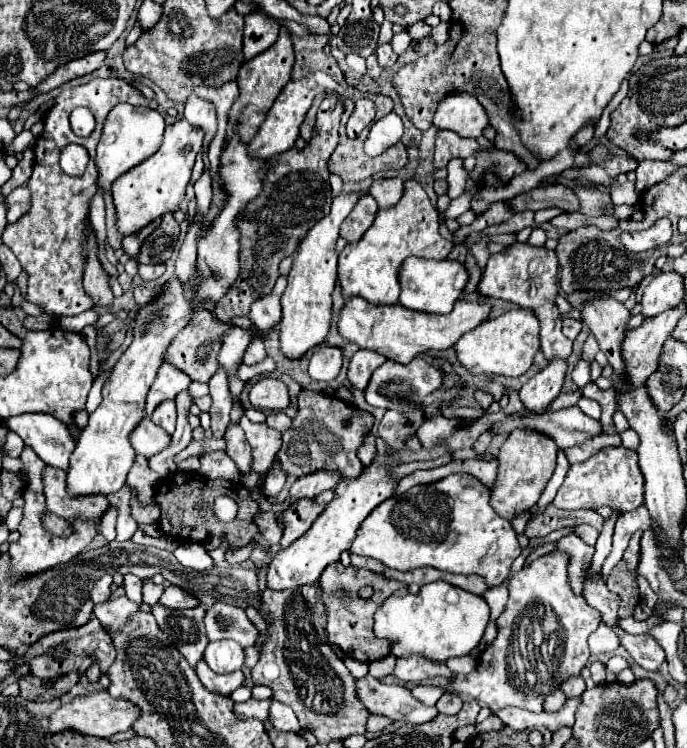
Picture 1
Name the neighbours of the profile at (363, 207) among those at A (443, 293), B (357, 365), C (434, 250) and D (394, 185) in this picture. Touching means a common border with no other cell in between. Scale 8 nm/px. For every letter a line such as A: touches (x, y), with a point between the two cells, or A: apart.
A: apart
B: apart
C: touches (365, 230)
D: touches (374, 199)

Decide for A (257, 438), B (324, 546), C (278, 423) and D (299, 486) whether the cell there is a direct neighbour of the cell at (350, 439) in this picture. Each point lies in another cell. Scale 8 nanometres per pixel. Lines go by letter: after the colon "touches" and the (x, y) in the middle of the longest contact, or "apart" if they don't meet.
A: touches (280, 447)
B: touches (353, 478)
C: touches (290, 427)
D: touches (321, 470)

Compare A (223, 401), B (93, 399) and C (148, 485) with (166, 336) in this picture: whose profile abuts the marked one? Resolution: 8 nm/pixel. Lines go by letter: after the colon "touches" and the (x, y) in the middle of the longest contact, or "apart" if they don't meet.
A: apart
B: touches (101, 392)
C: touches (129, 469)

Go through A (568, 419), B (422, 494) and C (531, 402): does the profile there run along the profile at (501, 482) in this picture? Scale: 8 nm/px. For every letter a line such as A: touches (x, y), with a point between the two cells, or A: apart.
A: touches (538, 432)
B: touches (493, 507)
C: apart

